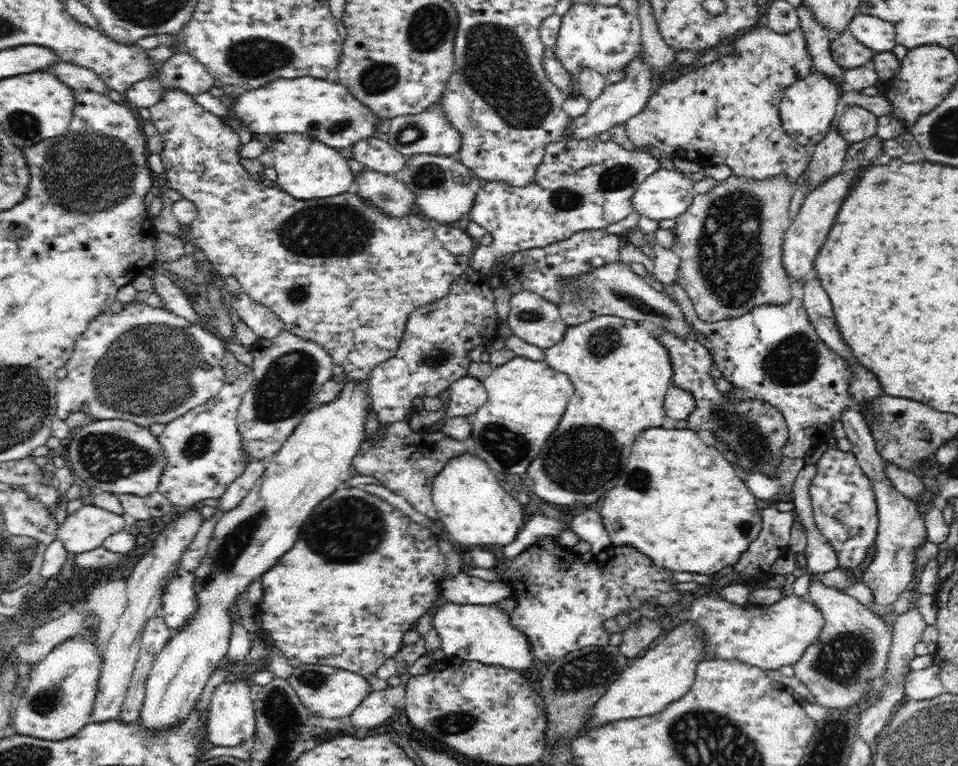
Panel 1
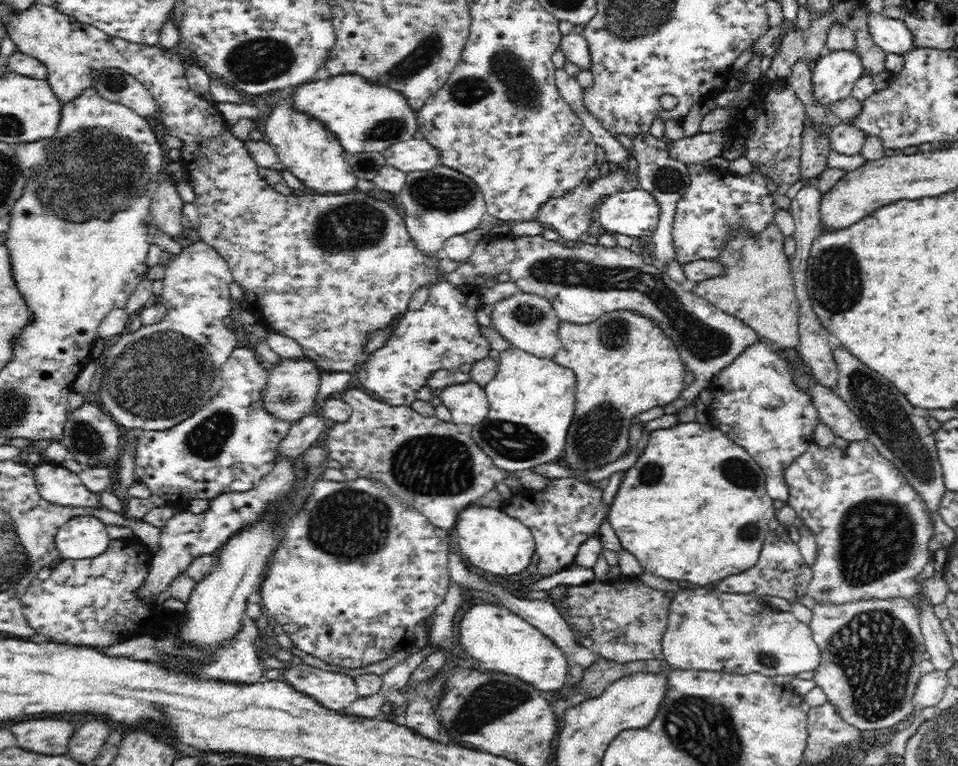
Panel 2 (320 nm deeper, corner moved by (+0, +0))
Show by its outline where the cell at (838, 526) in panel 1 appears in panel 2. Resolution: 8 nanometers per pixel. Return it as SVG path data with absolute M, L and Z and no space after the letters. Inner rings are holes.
M868 439L848 443L846 448L836 445L822 448L814 442L792 461L784 474L791 494L787 505L799 516L798 524L804 524L815 535L817 544L812 580L808 586L810 597L830 605L892 597L903 597L916 604L925 595L921 573L932 561L928 544L934 534L930 511L926 501L906 482L896 465L886 460Z

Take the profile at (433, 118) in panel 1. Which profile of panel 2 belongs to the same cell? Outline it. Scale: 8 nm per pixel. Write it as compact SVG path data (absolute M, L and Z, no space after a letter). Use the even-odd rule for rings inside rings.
M425 139L401 141L382 152L385 162L401 172L425 172L438 167L439 152Z

